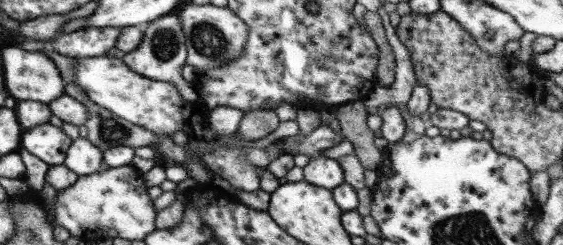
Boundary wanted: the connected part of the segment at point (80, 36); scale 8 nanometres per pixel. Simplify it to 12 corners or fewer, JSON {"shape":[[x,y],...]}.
{"shape":[[87,28],[57,36],[51,48],[71,58],[105,55],[121,28]]}

